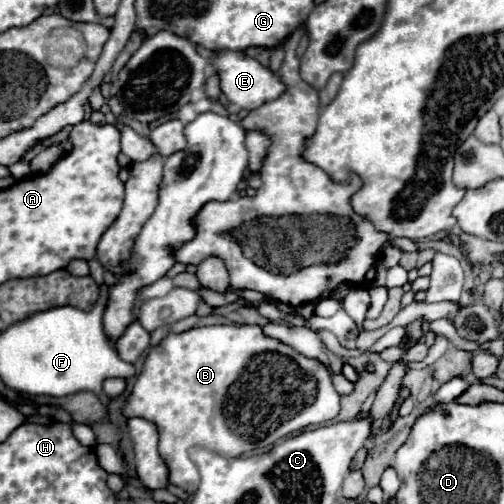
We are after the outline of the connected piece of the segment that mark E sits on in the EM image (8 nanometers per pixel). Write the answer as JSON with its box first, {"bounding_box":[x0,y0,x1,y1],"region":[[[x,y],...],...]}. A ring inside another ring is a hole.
{"bounding_box":[212,50,286,110],"region":[[[222,50],[220,56],[216,56],[216,60],[212,62],[212,66],[220,74],[220,88],[222,88],[222,92],[238,108],[256,110],[262,104],[272,102],[272,100],[280,98],[286,92],[286,84],[282,82],[282,78],[278,76],[278,72],[270,70],[268,66],[262,66],[258,60],[246,56],[244,52],[232,52],[232,50],[224,52]]]}

